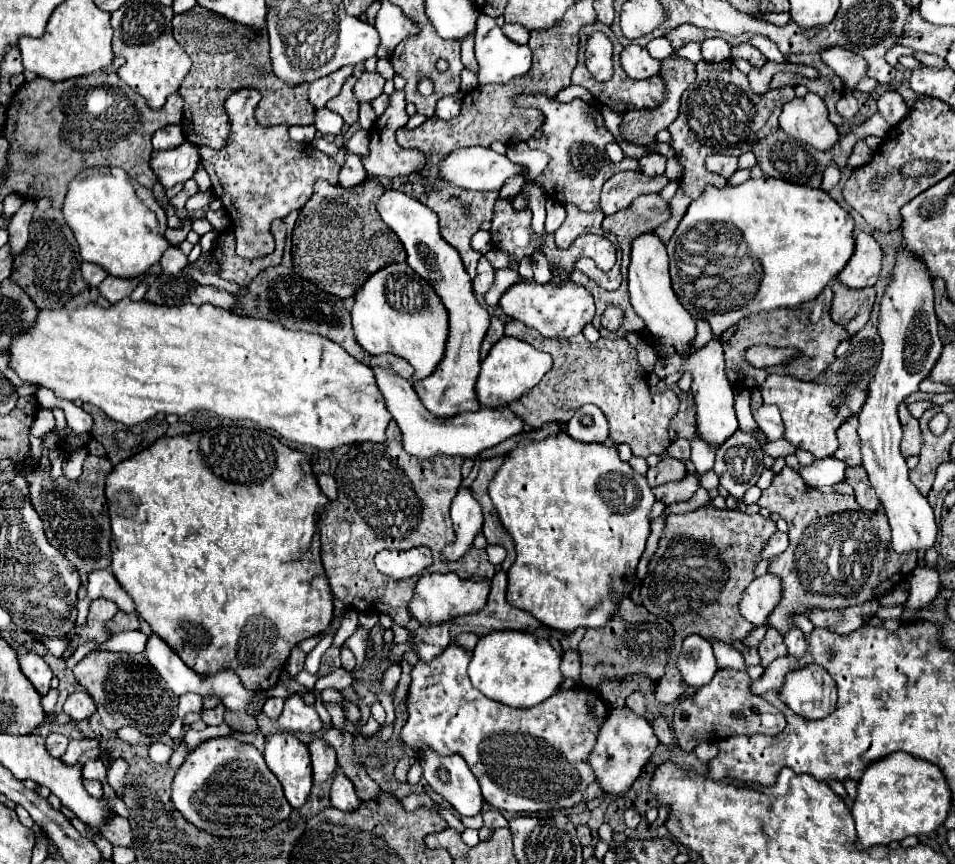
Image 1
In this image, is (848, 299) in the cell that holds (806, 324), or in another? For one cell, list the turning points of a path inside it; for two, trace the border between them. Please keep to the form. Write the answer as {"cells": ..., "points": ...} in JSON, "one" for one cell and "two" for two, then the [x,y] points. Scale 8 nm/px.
{"cells":"two","points":[[830,285],[833,291],[832,304],[830,305],[831,318],[837,324],[841,324],[845,330],[848,330],[850,337]]}

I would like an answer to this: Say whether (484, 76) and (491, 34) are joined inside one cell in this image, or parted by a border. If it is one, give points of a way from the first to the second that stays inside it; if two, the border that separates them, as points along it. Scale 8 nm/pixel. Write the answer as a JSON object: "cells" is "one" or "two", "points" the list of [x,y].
{"cells":"one","points":[[490,70]]}

